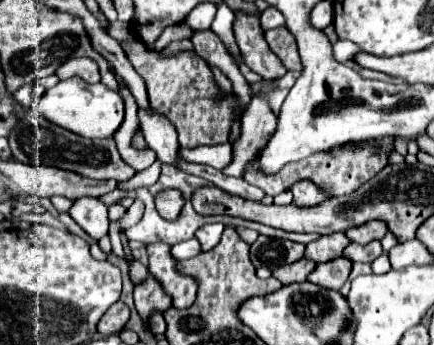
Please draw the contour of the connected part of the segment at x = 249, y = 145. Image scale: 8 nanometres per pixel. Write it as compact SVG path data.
M253 94L245 114L241 116L241 138L233 144L233 164L223 170L227 176L239 178L249 160L257 156L277 128L277 116L261 94Z

